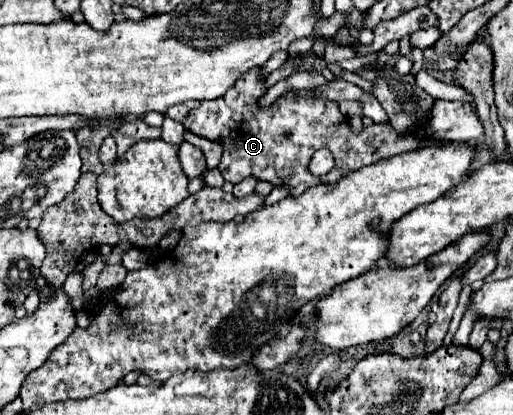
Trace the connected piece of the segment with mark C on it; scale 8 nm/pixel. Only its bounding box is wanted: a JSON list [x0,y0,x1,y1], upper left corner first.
[182,69,418,197]

